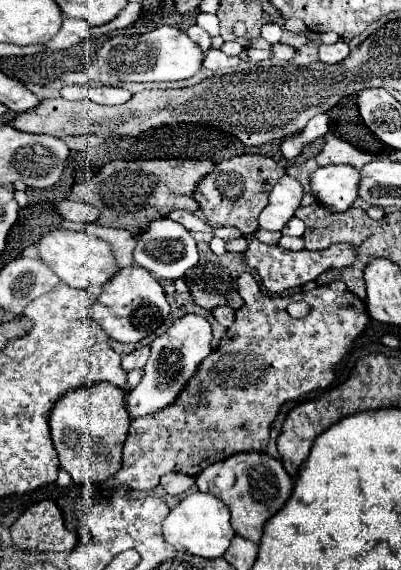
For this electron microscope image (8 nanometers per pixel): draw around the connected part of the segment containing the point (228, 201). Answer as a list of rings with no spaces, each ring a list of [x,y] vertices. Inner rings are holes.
[[[261,154],[235,156],[231,160],[219,162],[215,166],[215,172],[203,176],[199,188],[195,188],[195,202],[199,204],[209,224],[231,226],[241,234],[253,234],[257,230],[257,218],[267,204],[267,196],[283,174],[285,168],[279,166],[273,158]]]

